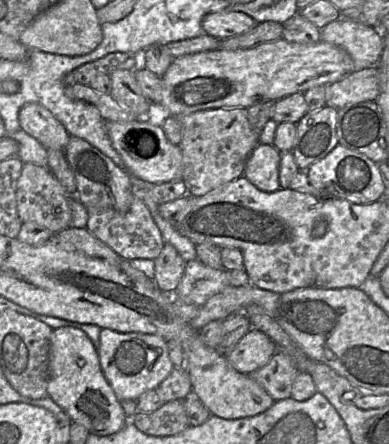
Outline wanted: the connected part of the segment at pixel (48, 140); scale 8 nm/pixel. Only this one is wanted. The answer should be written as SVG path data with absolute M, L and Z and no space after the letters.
M27 103L20 109L18 119L21 129L37 139L46 149L65 150L71 135L44 106Z

